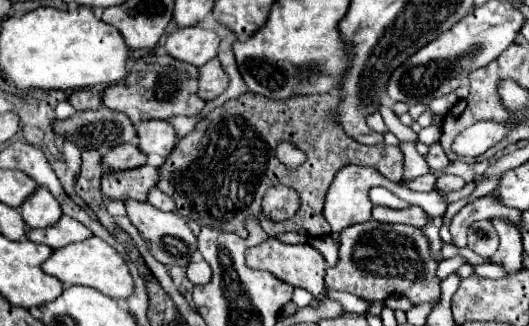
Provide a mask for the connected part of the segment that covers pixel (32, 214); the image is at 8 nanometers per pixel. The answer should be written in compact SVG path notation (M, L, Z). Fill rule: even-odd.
M38 188L22 204L22 218L30 228L48 228L62 218L62 208L46 188Z

